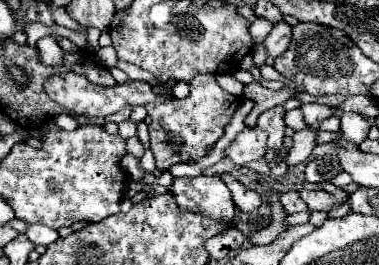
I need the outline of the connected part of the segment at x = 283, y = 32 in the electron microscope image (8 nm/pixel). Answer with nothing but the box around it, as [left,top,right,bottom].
[264,23,290,57]

